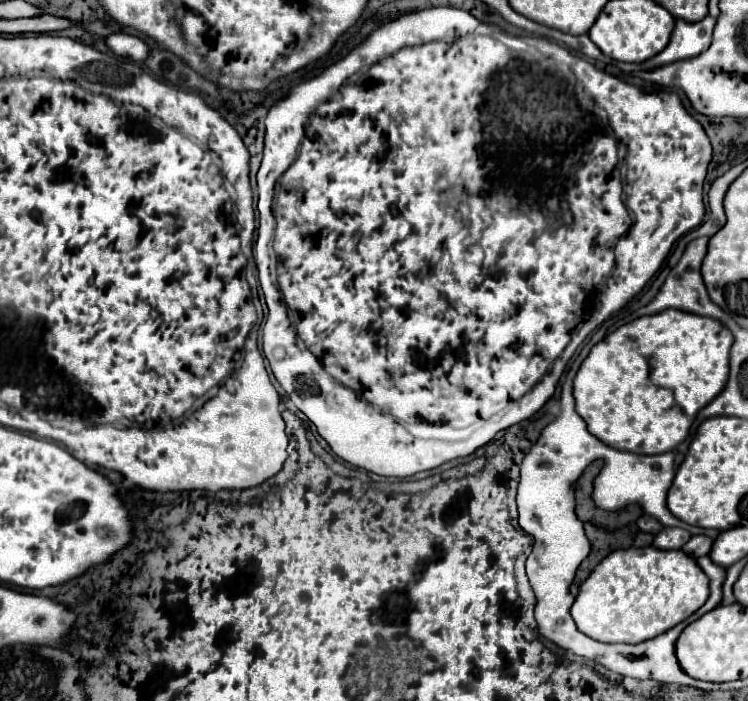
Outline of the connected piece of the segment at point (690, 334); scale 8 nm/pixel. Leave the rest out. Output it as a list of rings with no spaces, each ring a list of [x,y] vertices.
[[[673,308],[653,316],[641,316],[605,336],[583,360],[573,380],[577,414],[585,420],[589,432],[607,446],[635,454],[669,452],[687,438],[697,412],[725,388],[731,344],[731,330],[713,318]]]

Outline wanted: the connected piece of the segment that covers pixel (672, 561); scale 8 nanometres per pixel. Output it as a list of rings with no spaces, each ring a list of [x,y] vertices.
[[[655,546],[627,548],[627,550],[611,552],[595,566],[591,576],[579,588],[579,594],[571,608],[571,616],[577,628],[593,640],[599,642],[617,640],[627,644],[639,644],[643,640],[651,640],[667,632],[669,628],[689,618],[705,604],[707,596],[709,596],[707,574],[697,566],[695,558],[687,556],[683,550],[659,550]]]

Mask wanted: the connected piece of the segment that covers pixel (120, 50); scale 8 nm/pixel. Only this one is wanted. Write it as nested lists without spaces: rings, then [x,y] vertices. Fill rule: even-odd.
[[[111,34],[107,40],[105,40],[107,48],[117,54],[117,56],[125,56],[129,60],[145,60],[147,54],[149,54],[149,48],[143,40],[135,38],[135,36],[129,36],[129,34]]]

